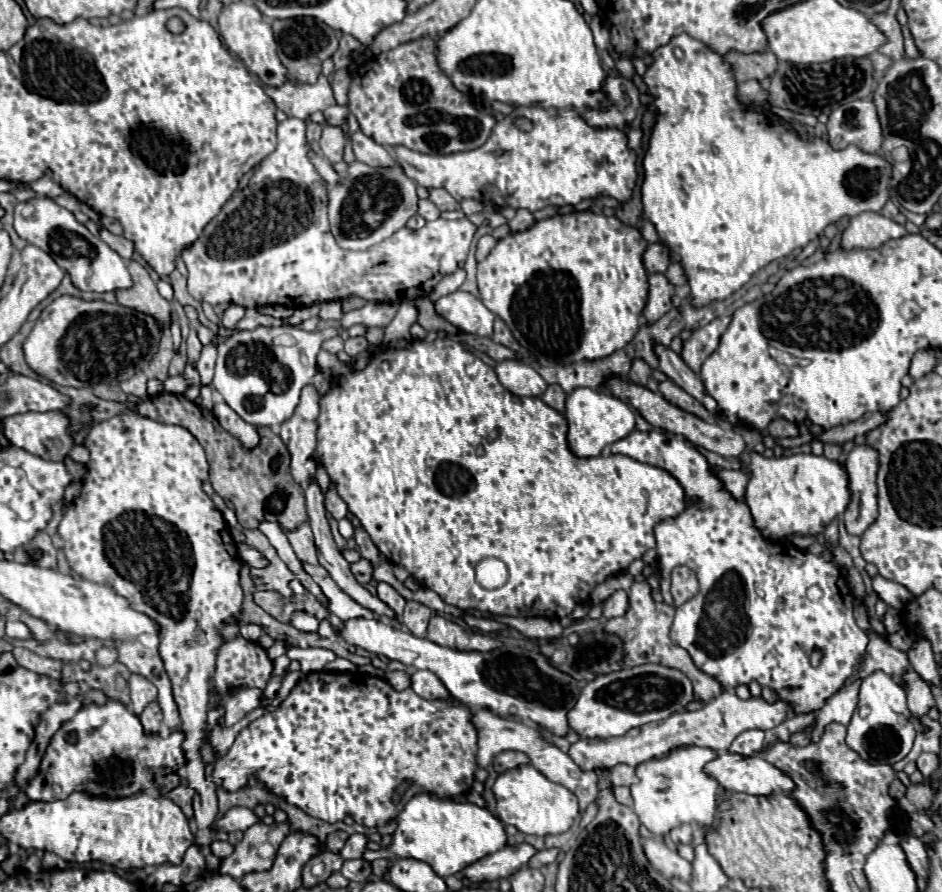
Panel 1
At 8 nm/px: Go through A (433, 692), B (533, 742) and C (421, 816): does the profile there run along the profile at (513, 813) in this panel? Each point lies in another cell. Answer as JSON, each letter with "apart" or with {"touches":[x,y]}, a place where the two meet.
{"A":"apart","B":{"touches":[556,783]},"C":{"touches":[499,819]}}

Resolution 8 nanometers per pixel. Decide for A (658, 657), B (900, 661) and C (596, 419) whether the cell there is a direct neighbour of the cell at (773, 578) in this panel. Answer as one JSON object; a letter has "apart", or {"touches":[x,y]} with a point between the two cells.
{"A":{"touches":[689,653]},"B":{"touches":[866,645]},"C":{"touches":[621,438]}}

